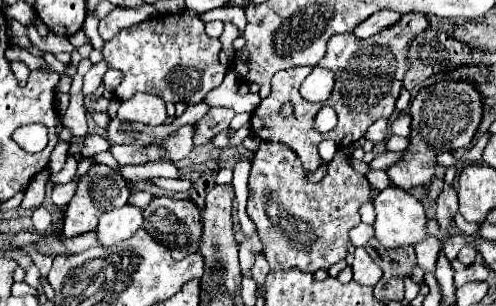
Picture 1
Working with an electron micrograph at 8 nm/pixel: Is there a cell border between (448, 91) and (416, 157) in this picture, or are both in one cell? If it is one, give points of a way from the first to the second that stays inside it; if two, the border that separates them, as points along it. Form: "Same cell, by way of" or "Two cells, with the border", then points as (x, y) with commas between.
Same cell, by way of (449, 129)

